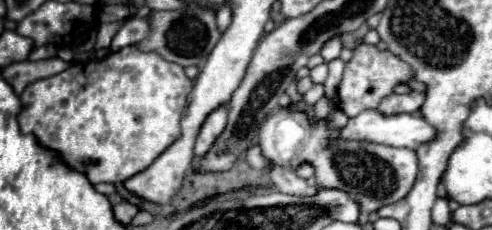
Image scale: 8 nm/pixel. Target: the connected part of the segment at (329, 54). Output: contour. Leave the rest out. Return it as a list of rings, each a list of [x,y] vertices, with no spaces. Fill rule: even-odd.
[[[336,36],[336,38],[332,38],[330,42],[324,44],[324,48],[320,50],[320,54],[324,56],[326,62],[330,62],[330,60],[334,60],[336,56],[340,56],[340,50],[342,50],[342,44],[340,44],[340,40],[338,40],[338,36]]]

